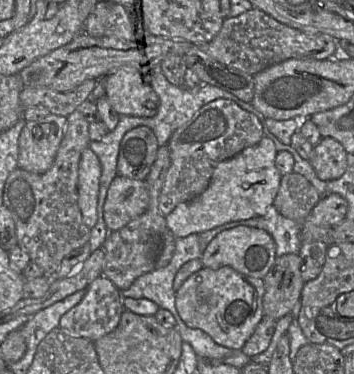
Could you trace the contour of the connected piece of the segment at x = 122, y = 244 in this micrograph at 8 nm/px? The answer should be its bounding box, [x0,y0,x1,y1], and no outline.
[102,146,173,291]

